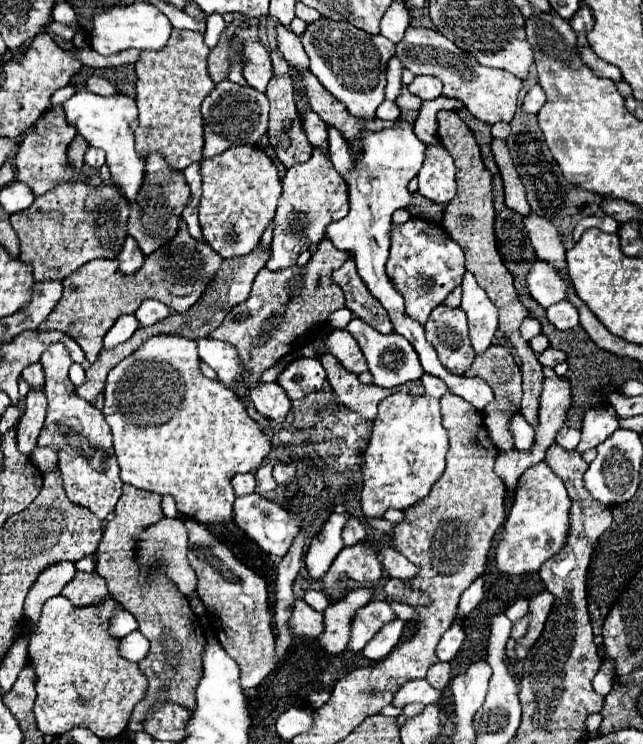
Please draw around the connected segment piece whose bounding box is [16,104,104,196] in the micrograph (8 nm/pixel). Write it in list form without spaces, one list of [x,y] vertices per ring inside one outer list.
[[[62,104],[46,110],[38,120],[34,130],[18,144],[16,152],[16,176],[20,182],[32,188],[34,196],[46,194],[50,188],[68,181],[87,181],[90,185],[96,187],[104,183],[101,173],[98,169],[84,166],[76,171],[68,164],[66,148],[74,140],[76,128],[66,122],[66,114]]]

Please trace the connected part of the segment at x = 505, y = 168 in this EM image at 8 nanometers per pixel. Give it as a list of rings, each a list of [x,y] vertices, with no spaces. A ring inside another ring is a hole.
[[[494,138],[492,140],[492,154],[496,158],[496,164],[502,172],[502,180],[504,180],[504,192],[506,192],[506,206],[512,208],[514,212],[526,216],[526,212],[530,214],[530,204],[526,200],[526,192],[524,192],[524,186],[518,178],[518,172],[512,164],[512,158],[508,154],[508,148],[506,148],[506,142],[504,140],[498,140]]]

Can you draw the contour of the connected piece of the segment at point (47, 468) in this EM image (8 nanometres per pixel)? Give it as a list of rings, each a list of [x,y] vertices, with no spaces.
[[[36,448],[30,456],[30,460],[34,462],[34,466],[40,472],[52,472],[58,466],[58,454],[52,448]]]

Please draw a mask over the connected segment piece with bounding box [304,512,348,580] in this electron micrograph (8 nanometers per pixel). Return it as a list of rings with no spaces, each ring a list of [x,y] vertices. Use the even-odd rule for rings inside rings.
[[[332,512],[330,518],[326,520],[326,524],[322,526],[322,530],[312,538],[312,544],[304,558],[310,578],[314,578],[314,580],[322,578],[328,572],[332,560],[344,548],[344,540],[342,540],[340,532],[342,532],[346,520],[348,520],[346,514]]]

